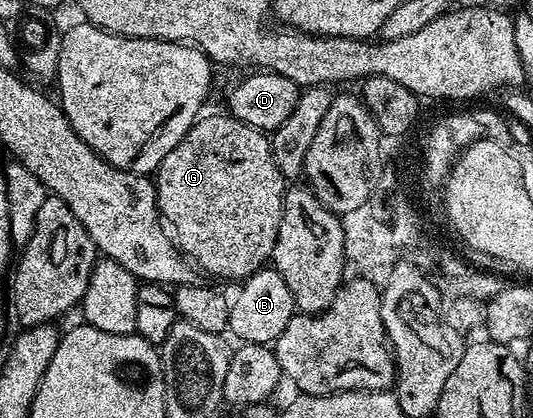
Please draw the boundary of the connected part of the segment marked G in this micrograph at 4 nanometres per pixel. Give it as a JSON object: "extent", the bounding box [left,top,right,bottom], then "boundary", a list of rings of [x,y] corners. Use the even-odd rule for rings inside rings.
{"extent":[155,114,287,282],"boundary":[[[228,114],[202,115],[193,123],[191,130],[187,130],[179,146],[163,158],[155,173],[155,183],[158,213],[167,221],[178,249],[200,271],[202,268],[209,276],[240,282],[261,269],[272,257],[285,205],[287,178],[275,162],[273,145],[266,133]]]}

